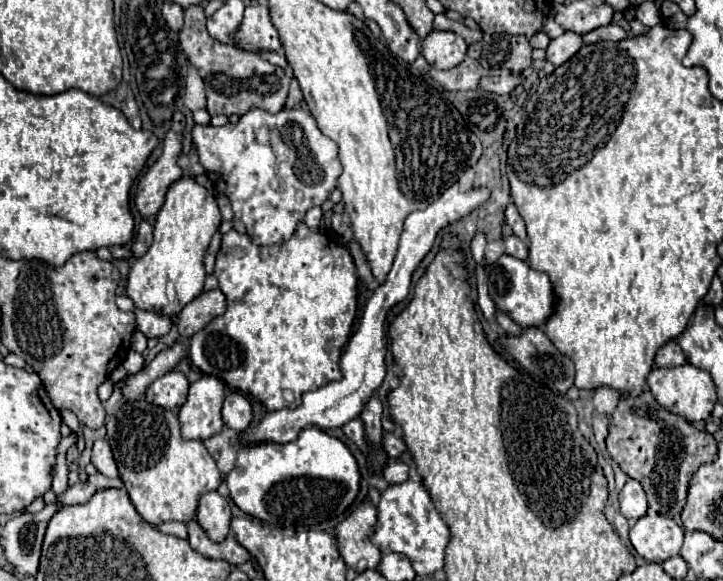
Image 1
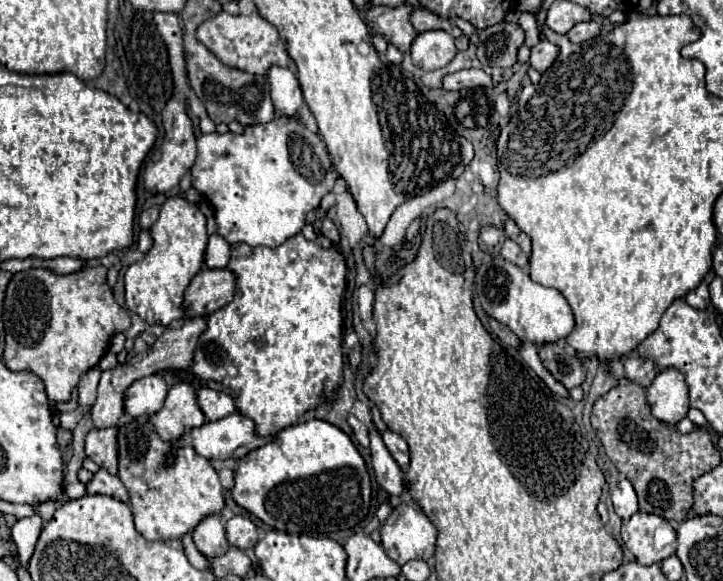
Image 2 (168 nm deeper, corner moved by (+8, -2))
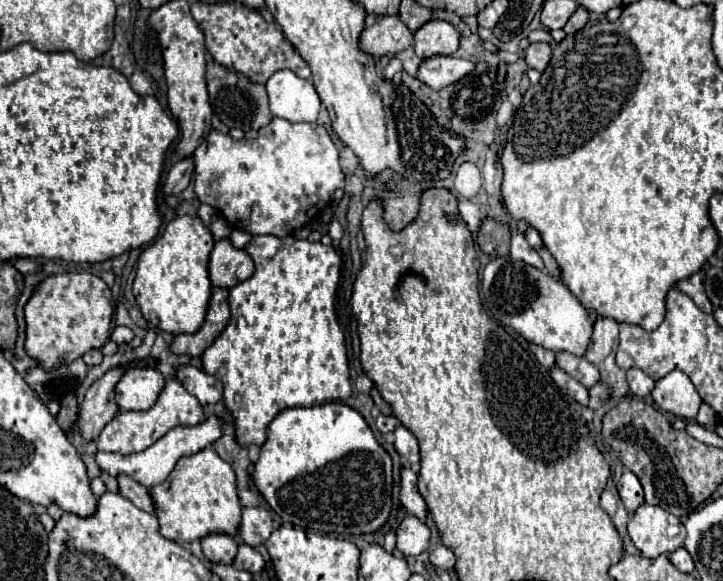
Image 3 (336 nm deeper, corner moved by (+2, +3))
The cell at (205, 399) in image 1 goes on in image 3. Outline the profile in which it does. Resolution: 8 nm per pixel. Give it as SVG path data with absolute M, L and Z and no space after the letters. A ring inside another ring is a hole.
M170 379L160 393L158 401L154 407L148 411L120 411L100 433L100 439L96 439L98 451L108 451L108 453L120 453L120 455L132 455L138 451L144 451L156 439L164 437L172 427L178 425L196 425L204 417L202 405L194 395L190 395L184 385L178 379Z

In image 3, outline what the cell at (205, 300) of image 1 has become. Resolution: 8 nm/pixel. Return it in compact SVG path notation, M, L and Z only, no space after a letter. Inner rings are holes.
M228 239L216 243L214 251L210 253L208 273L212 287L232 289L238 283L252 277L254 263L248 259L248 253L242 249L234 249Z

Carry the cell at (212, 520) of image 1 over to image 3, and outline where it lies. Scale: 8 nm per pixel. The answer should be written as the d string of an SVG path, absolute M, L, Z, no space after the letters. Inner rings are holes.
M210 533L202 537L204 557L212 563L232 563L238 549L238 541L228 533Z

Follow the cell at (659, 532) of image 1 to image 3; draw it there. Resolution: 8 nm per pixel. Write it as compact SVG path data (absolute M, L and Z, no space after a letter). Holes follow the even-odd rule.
M640 505L628 523L632 543L644 557L656 559L684 545L686 530L678 517L656 505Z

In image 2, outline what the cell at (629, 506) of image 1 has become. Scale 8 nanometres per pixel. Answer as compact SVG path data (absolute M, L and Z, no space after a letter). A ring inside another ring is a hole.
M620 478L616 488L612 490L612 504L616 514L622 520L628 520L634 512L638 512L638 498L632 484L626 478Z

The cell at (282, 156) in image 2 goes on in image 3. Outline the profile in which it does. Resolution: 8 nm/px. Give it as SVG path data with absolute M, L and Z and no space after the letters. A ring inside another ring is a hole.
M274 117L256 139L234 139L212 129L192 157L198 199L218 209L234 229L250 235L290 235L312 221L330 203L332 193L344 187L338 149L318 123L288 123Z

